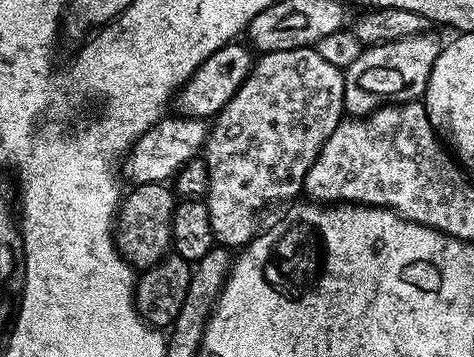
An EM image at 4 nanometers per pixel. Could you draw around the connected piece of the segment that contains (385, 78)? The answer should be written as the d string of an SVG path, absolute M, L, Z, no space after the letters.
M429 30L394 42L370 44L361 50L357 61L343 69L345 113L352 118L363 118L389 104L409 104L412 100L420 100L442 47L442 40L434 32Z

